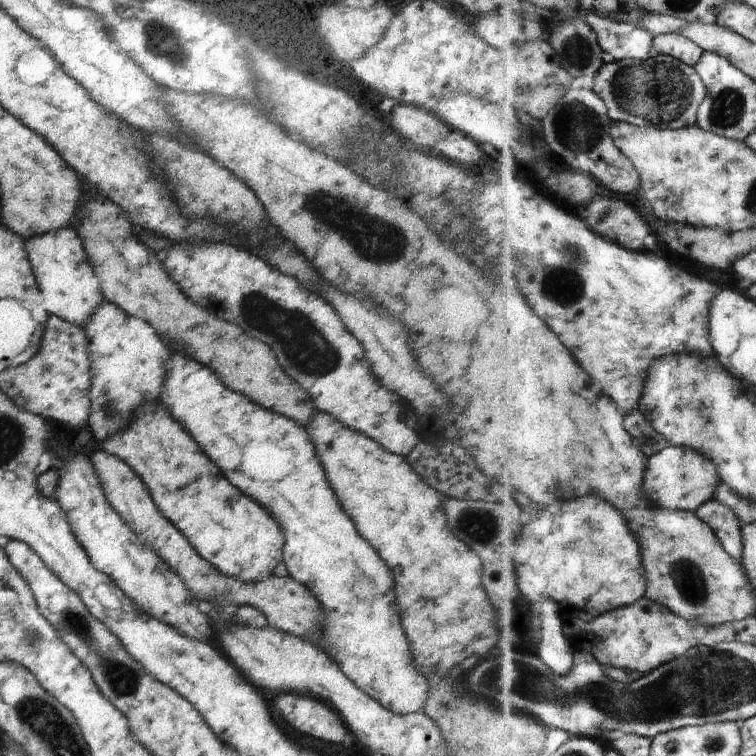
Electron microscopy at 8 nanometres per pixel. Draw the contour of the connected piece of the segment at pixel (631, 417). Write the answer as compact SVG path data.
M639 409L626 415L625 424L636 443L644 448L644 452L649 457L672 446L671 442L655 429L652 421L649 421L649 418Z

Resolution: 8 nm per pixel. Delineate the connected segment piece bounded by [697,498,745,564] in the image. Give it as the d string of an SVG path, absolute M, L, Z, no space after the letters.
M714 498L697 510L702 520L708 521L715 529L727 551L743 564L744 556L744 523L737 513L723 502Z

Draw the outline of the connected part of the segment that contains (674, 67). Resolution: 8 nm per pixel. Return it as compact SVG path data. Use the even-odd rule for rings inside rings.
M666 55L650 60L615 60L604 65L593 87L609 106L614 121L629 122L648 127L646 120L660 128L686 128L698 124L698 110L707 99L708 87L696 68L675 56ZM642 118L642 120L640 120Z

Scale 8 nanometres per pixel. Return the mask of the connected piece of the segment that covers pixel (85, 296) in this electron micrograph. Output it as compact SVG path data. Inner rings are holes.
M68 226L48 231L46 234L32 235L30 238L24 239L24 254L28 256L28 266L32 268L32 278L36 280L36 286L40 286L40 292L44 292L44 298L48 294L44 290L44 284L54 288L52 290L54 304L50 306L50 310L46 310L46 314L60 316L60 318L80 326L88 321L94 309L104 299L104 295L77 230Z

